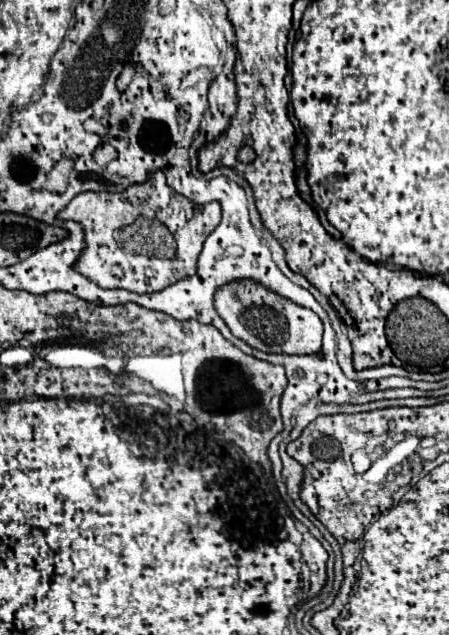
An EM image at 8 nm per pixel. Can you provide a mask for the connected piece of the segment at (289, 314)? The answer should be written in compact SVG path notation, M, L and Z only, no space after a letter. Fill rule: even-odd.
M251 278L223 284L223 288L215 292L213 304L233 336L245 340L257 350L275 354L315 354L321 348L323 324L319 316L313 310L271 292Z

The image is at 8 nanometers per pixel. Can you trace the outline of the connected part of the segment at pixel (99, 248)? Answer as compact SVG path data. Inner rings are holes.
M155 170L145 182L131 184L123 192L77 194L57 216L61 220L75 220L83 226L85 248L79 260L75 262L75 270L79 274L99 284L101 288L125 288L131 292L145 294L145 292L159 292L175 284L177 280L195 274L201 246L221 220L221 206L217 202L207 202L203 206L193 204L189 198L169 188L165 182L165 174L161 170Z

